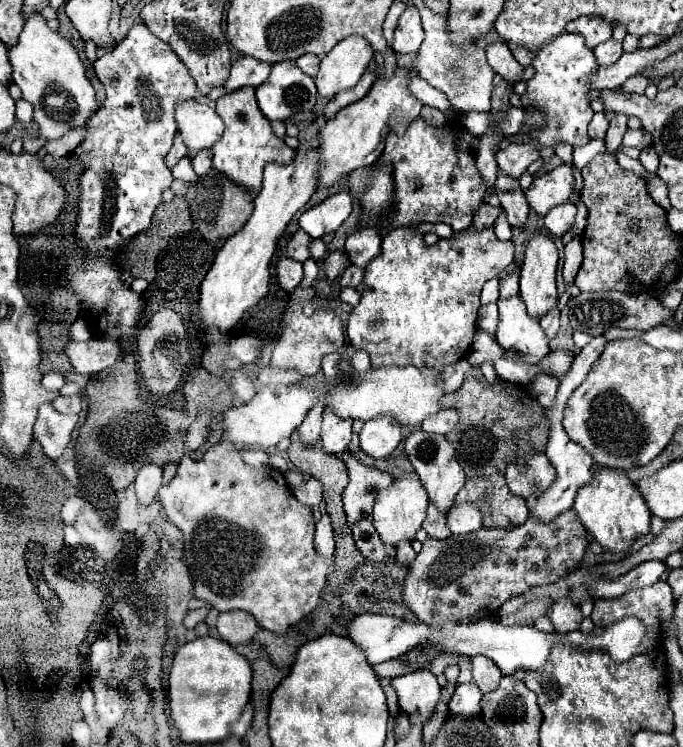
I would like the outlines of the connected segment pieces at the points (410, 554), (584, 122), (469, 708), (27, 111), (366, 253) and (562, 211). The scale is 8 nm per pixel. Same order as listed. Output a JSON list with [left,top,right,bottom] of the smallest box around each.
[[396,540,416,566],[522,32,598,146],[448,684,482,716],[16,100,34,122],[346,228,380,268],[544,204,576,236]]

